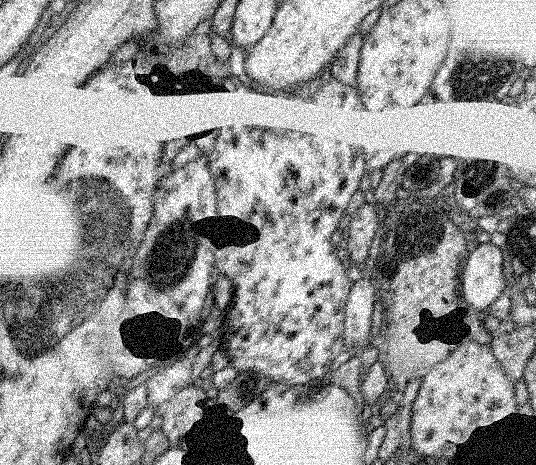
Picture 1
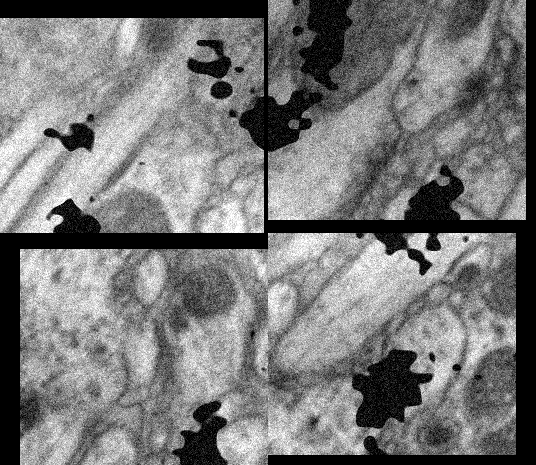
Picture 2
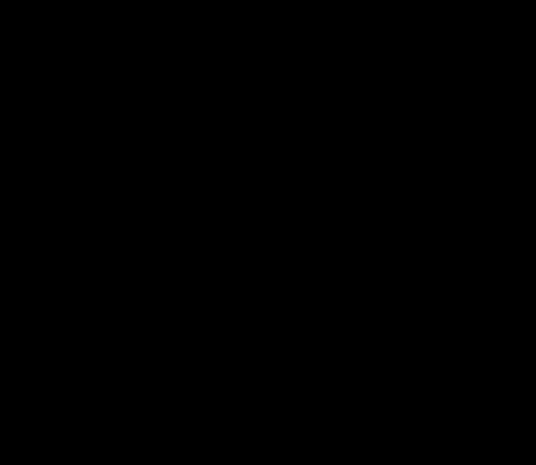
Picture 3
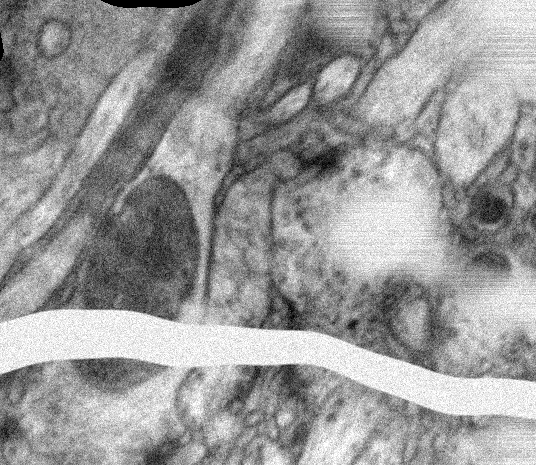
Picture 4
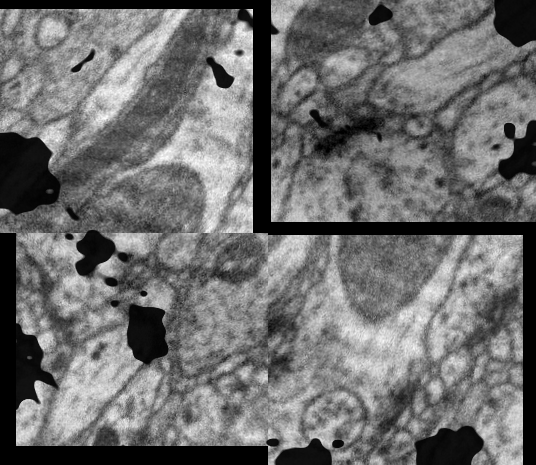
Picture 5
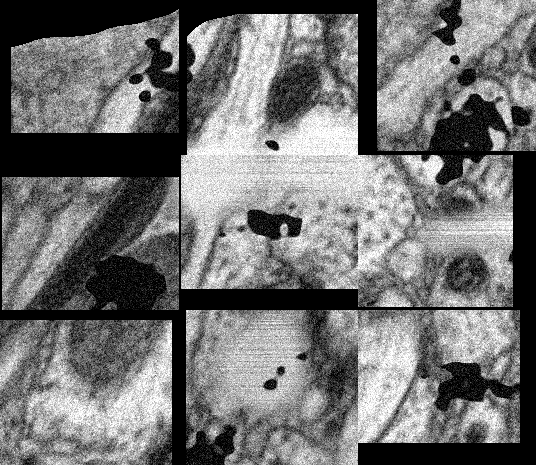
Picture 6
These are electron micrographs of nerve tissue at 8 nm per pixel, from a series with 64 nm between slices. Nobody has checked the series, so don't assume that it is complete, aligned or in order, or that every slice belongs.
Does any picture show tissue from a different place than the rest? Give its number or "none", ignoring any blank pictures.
none

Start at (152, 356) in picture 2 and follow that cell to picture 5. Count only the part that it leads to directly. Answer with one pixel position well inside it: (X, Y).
(156, 300)

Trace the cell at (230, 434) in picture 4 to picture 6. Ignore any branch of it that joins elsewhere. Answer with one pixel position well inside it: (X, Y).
(222, 403)

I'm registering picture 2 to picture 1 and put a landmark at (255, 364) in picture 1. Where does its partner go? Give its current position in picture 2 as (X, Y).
(36, 390)

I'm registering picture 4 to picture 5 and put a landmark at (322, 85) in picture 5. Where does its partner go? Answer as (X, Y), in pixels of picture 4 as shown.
(316, 100)

